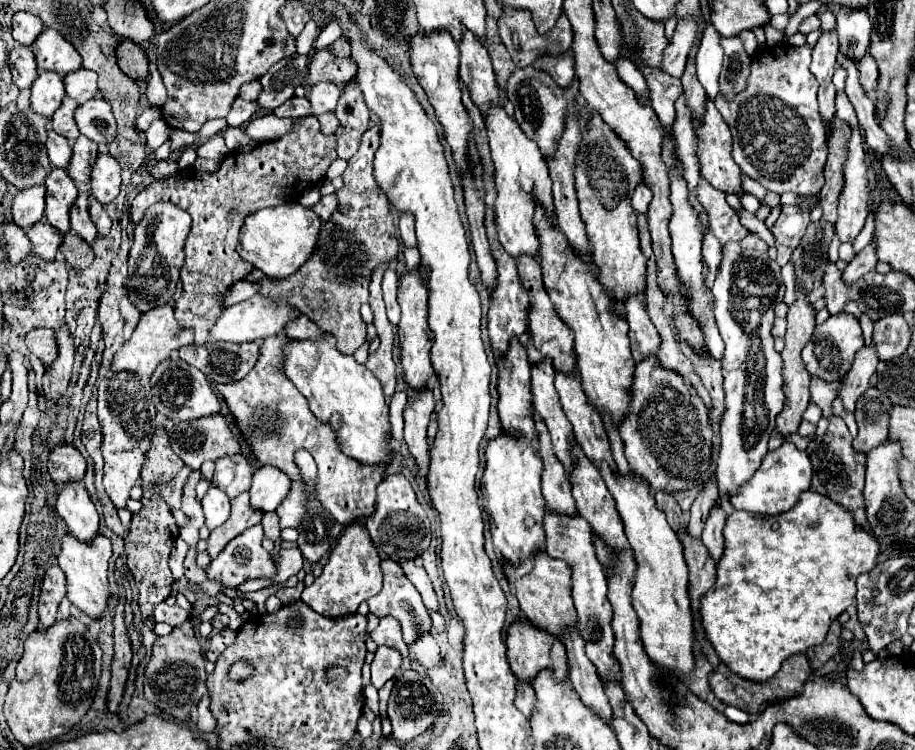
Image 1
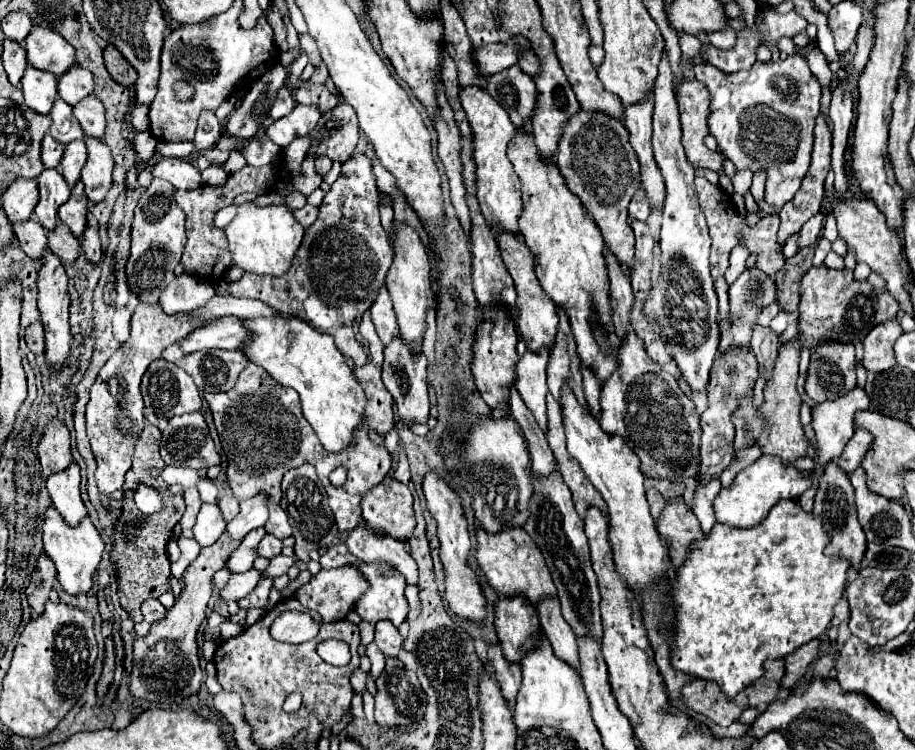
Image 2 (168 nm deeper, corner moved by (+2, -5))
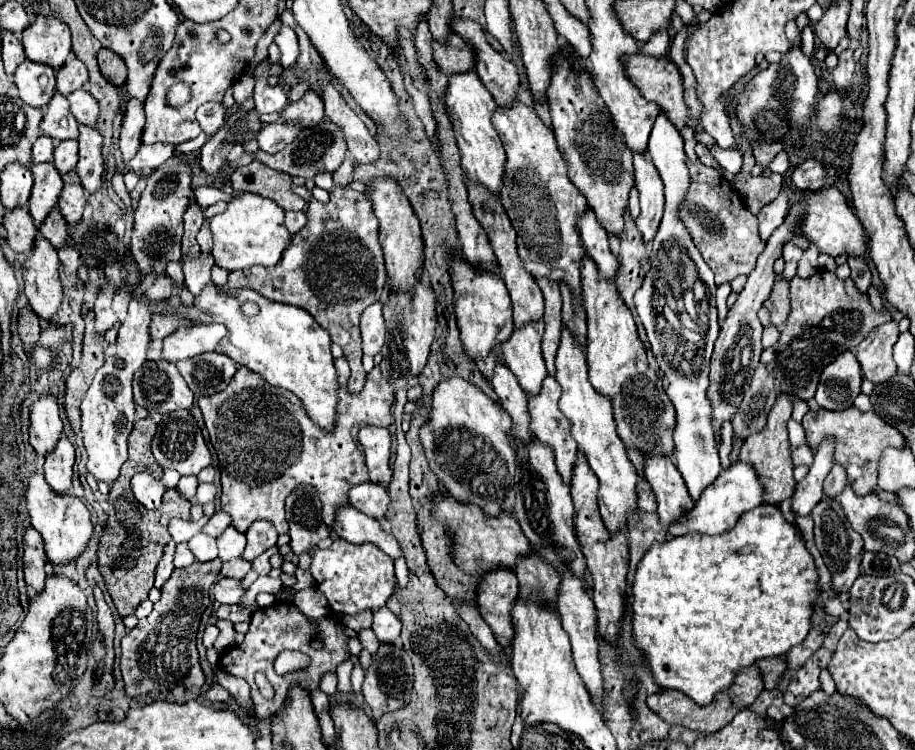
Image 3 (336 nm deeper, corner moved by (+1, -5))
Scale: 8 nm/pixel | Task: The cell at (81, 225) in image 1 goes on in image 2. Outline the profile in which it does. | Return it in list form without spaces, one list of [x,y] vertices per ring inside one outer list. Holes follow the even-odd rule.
[[[77,182],[71,190],[71,198],[59,208],[59,218],[63,224],[71,228],[71,232],[81,238],[87,226],[87,196],[83,192],[83,184]]]

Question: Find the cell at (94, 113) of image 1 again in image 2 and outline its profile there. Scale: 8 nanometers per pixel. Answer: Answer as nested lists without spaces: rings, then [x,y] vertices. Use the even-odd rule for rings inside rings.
[[[87,96],[73,106],[73,114],[79,120],[85,136],[95,136],[97,140],[103,138],[105,132],[105,108],[95,96]]]

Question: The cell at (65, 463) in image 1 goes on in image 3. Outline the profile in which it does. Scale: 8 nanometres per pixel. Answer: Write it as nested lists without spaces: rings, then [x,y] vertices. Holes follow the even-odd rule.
[[[44,392],[30,406],[30,446],[40,458],[44,458],[58,442],[62,434],[62,420],[58,414],[58,402],[52,394]]]

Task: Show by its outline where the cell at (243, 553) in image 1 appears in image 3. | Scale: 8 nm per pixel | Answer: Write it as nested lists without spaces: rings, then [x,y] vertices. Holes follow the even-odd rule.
[[[256,520],[244,534],[246,534],[246,548],[242,558],[248,562],[266,552],[266,548],[276,546],[278,540],[278,532],[268,520]]]

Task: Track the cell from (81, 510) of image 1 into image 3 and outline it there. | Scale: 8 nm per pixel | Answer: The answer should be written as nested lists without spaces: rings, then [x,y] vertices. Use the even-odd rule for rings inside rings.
[[[62,434],[58,444],[54,446],[54,452],[50,452],[50,456],[46,456],[44,460],[46,482],[58,492],[70,490],[72,488],[72,466],[74,466],[74,446]]]

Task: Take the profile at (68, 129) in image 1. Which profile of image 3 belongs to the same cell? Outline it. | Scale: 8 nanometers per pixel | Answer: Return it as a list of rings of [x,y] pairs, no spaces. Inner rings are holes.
[[[56,92],[52,100],[48,102],[40,130],[54,140],[78,138],[78,122],[72,116],[72,112],[68,110],[66,96],[62,96],[60,92]]]

